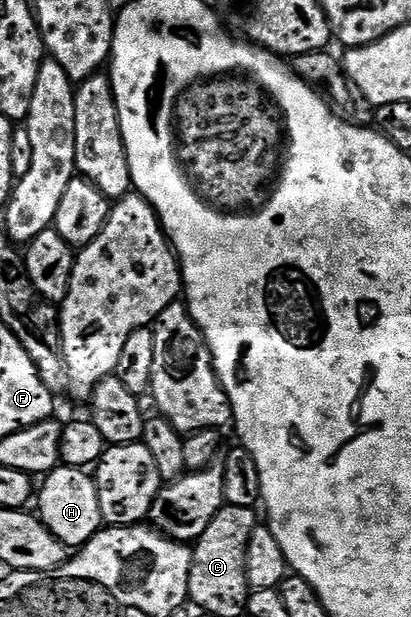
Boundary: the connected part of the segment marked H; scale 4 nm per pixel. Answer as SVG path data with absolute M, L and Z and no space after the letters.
M61 465L43 476L44 488L39 488L38 517L69 549L79 549L88 543L105 526L102 517L102 505L98 505L98 489L96 480L83 467Z

